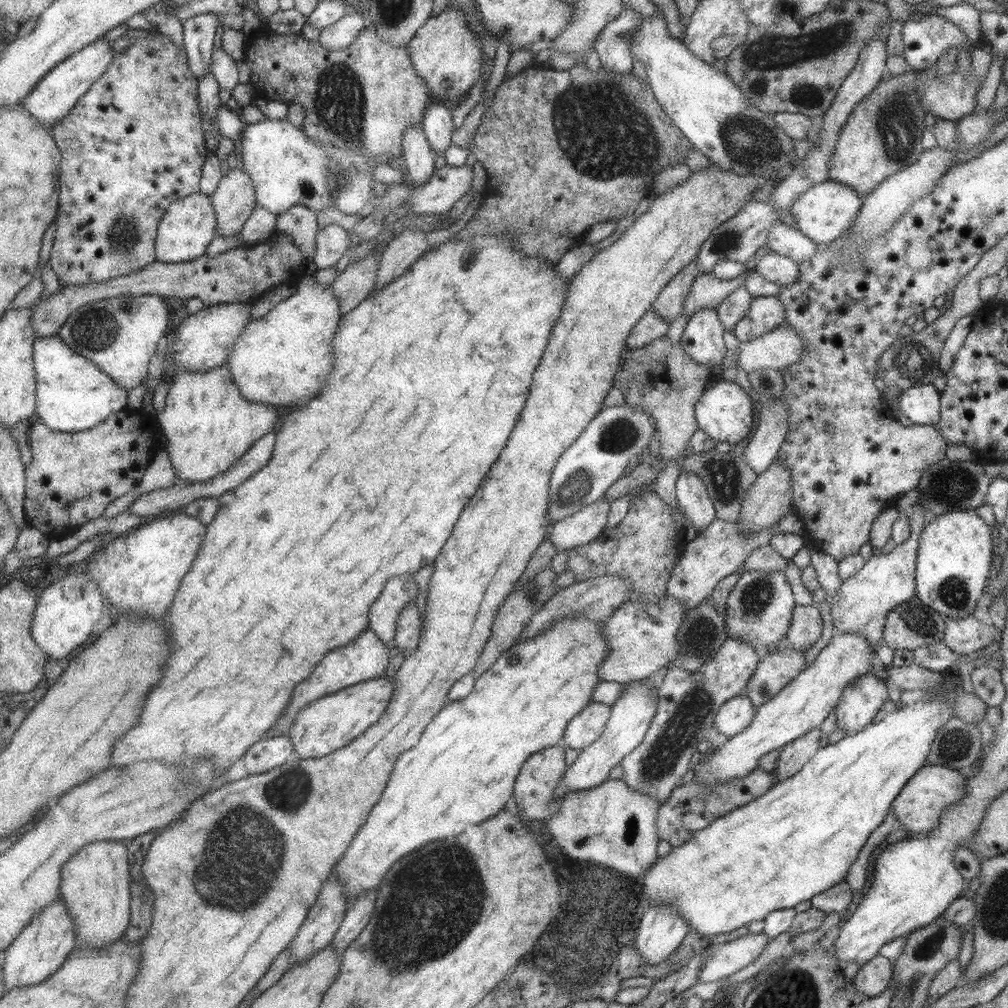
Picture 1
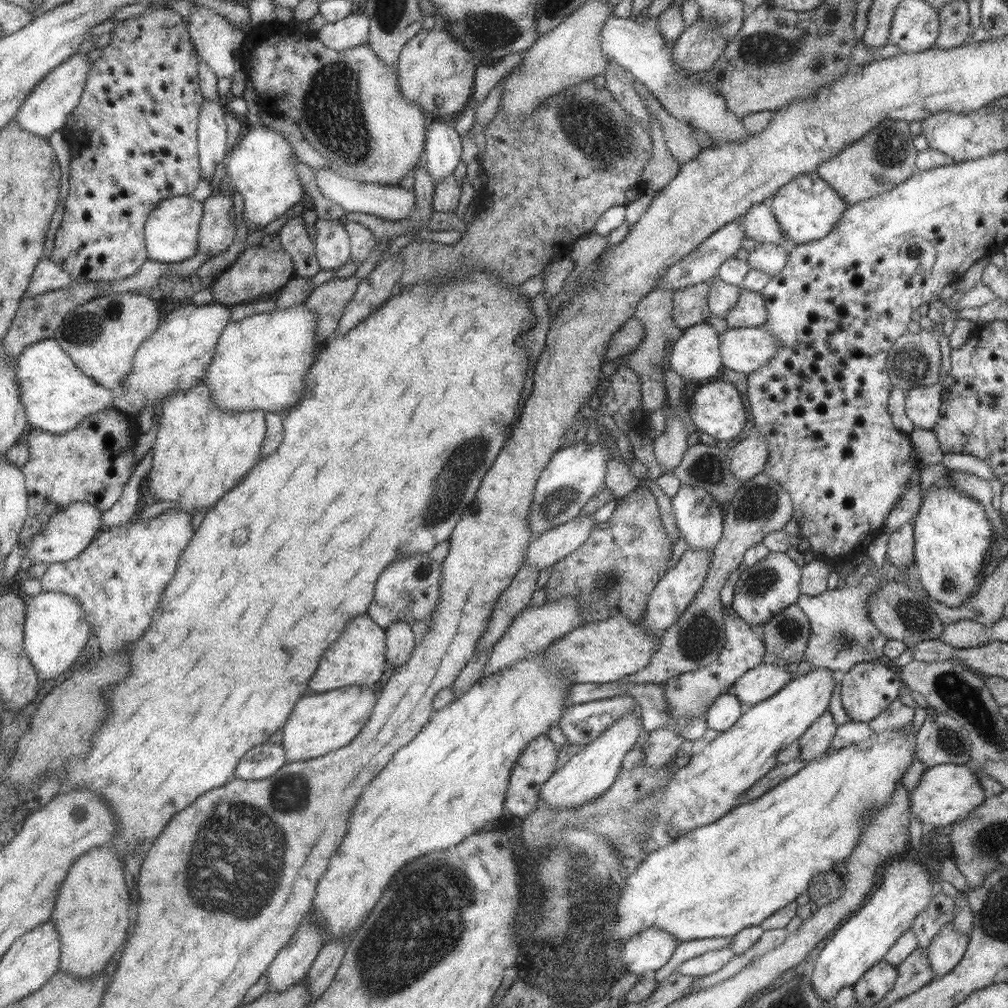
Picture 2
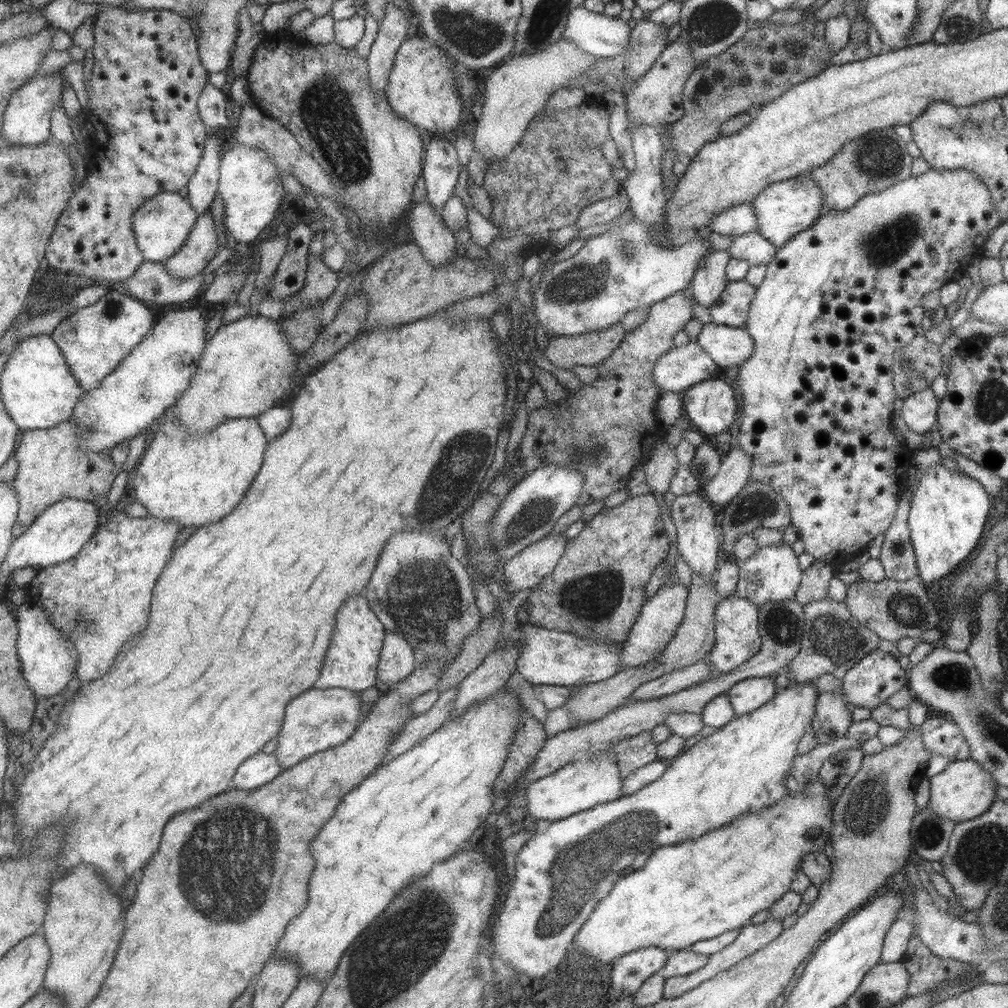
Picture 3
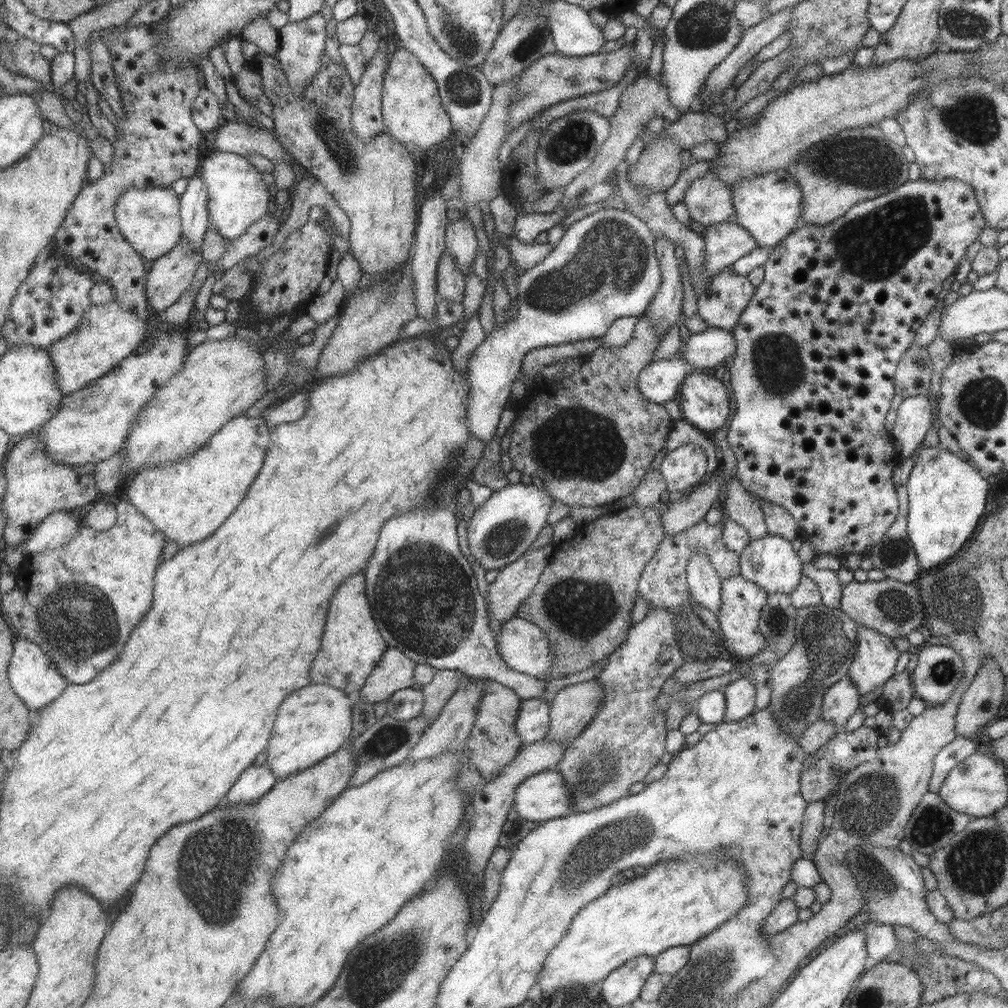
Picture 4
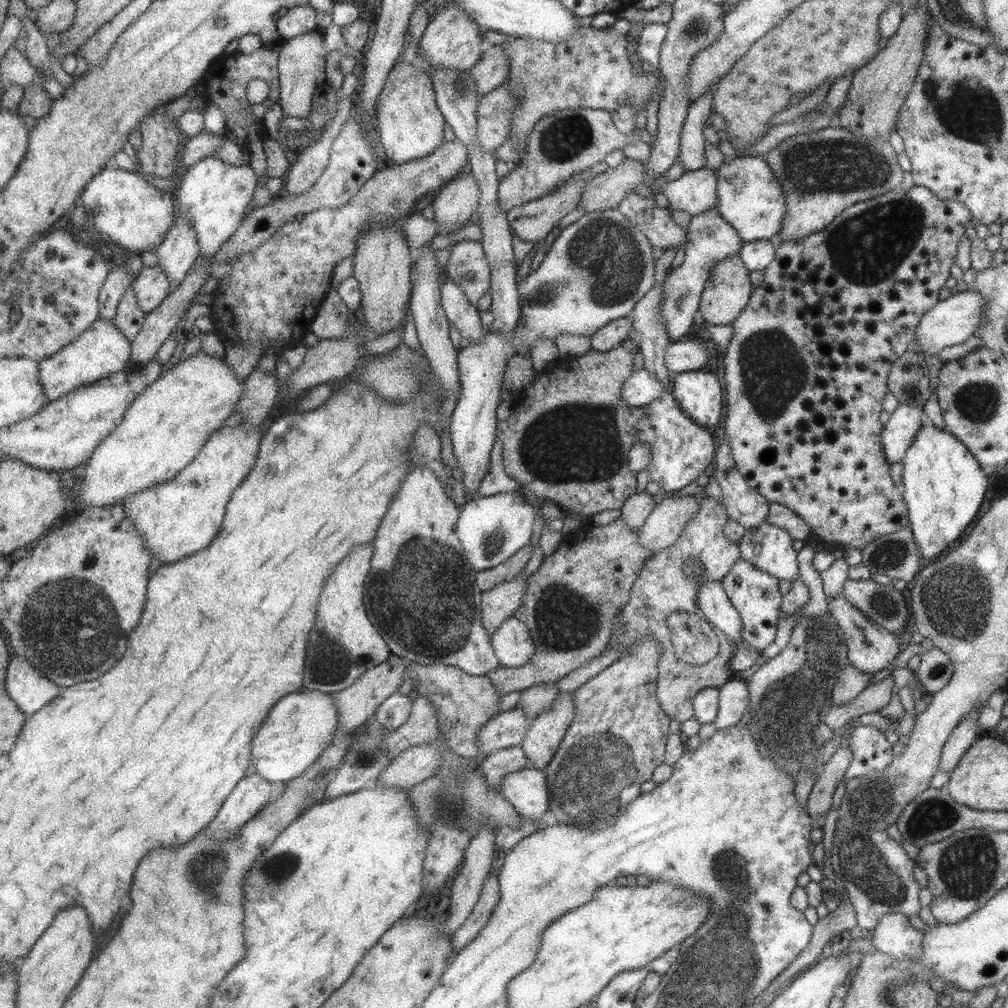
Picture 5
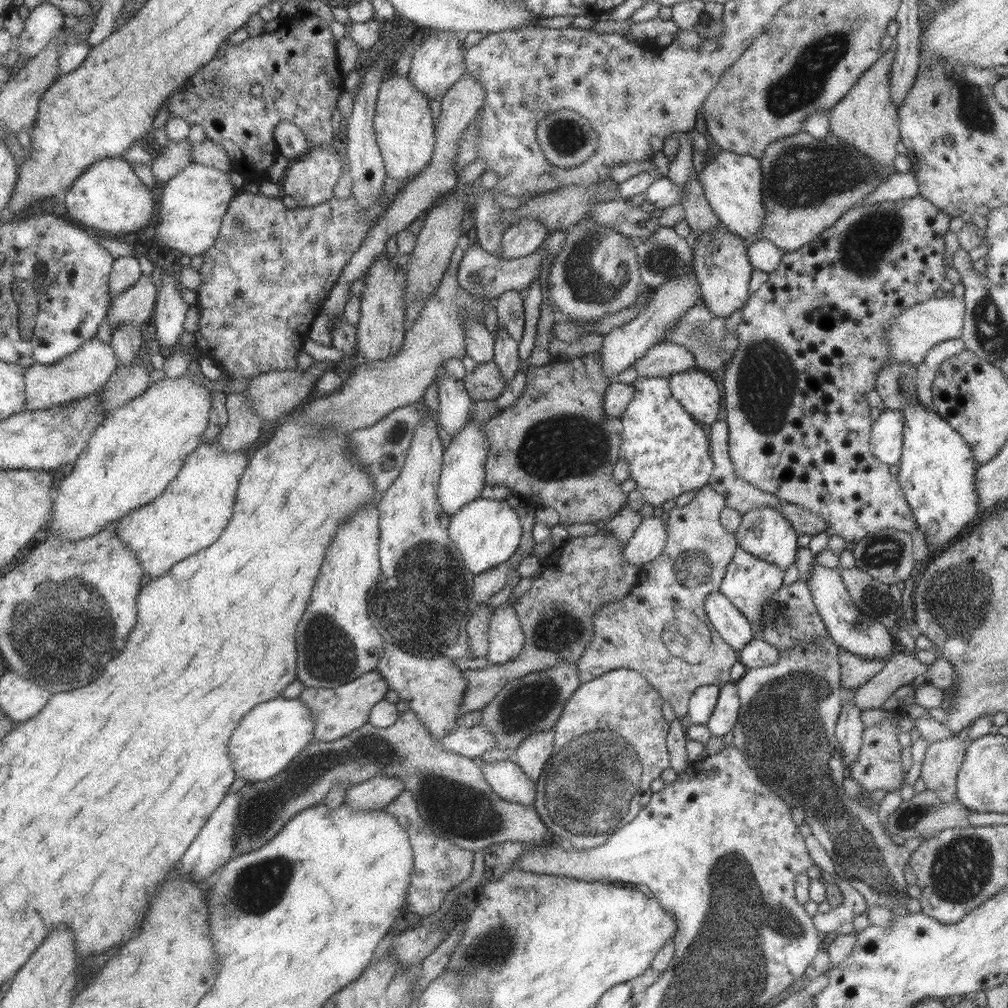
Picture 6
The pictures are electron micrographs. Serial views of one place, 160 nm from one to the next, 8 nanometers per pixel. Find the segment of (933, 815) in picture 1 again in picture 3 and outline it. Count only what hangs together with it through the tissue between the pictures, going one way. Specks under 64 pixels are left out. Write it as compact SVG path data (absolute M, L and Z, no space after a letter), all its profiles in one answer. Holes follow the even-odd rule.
M974 760L949 761L949 764L935 776L929 777L929 797L927 808L937 817L953 822L967 821L987 812L989 805L995 800L996 782Z

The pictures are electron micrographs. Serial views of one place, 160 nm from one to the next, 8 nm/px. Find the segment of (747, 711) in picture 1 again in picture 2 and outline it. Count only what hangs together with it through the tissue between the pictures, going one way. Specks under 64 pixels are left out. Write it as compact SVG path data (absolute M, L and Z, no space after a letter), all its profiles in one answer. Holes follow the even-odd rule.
M732 692L720 694L706 712L706 727L723 732L733 727L744 708Z

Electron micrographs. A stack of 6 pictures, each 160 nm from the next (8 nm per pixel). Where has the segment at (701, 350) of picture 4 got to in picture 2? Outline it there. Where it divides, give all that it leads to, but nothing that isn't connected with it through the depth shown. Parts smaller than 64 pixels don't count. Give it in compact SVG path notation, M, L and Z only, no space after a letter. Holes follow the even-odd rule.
M762 327L727 328L719 333L722 367L746 376L767 366L775 357L779 340Z

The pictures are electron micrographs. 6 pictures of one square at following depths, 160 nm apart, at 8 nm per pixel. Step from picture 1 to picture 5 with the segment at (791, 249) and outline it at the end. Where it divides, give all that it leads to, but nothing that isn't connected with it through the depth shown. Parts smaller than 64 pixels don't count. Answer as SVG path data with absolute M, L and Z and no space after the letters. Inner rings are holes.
M703 167L685 171L676 180L666 182L661 193L674 211L682 210L695 216L717 206L716 186L716 172Z

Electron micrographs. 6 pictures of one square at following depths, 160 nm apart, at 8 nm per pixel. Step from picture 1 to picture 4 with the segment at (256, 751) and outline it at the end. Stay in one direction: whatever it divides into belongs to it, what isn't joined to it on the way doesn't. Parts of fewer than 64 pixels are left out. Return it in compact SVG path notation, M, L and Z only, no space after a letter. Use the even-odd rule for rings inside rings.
M264 762L262 765L251 765L233 788L228 792L225 802L252 803L265 796L279 781L271 765Z

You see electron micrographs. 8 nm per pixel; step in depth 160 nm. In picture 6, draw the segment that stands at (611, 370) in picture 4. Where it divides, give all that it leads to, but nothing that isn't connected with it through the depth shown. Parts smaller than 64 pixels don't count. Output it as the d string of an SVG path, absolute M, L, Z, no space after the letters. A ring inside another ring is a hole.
M599 351L573 358L573 360L564 360L565 362L557 362L557 364L545 364L544 366L527 365L525 370L526 383L520 396L508 408L498 410L486 422L487 436L491 443L490 458L488 458L486 470L486 481L488 485L504 485L512 490L517 496L525 496L530 498L533 506L551 507L555 509L559 517L559 524L565 526L573 523L593 523L610 519L614 514L619 512L627 502L627 495L621 491L619 481L613 480L611 471L615 467L615 463L620 459L619 449L622 435L622 422L619 417L611 418L603 411L603 395L605 389L610 385L614 378L609 378L601 374L601 364L599 364Z

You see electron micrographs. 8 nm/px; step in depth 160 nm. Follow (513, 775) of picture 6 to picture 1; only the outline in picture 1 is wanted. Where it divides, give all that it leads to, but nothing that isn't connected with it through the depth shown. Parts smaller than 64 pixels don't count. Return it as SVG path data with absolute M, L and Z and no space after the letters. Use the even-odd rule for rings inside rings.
M647 679L631 681L623 685L623 692L619 693L614 703L609 706L609 715L603 732L600 732L589 746L578 751L573 763L566 767L560 782L563 793L587 790L602 783L607 778L609 770L615 764L619 764L620 760L643 740L651 719L655 716L658 690Z

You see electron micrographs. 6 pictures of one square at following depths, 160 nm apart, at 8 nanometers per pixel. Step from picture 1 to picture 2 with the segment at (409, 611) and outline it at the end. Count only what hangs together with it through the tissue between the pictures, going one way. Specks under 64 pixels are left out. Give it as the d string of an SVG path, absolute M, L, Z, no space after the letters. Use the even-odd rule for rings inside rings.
M393 623L387 631L389 666L394 670L408 663L418 646L411 623Z

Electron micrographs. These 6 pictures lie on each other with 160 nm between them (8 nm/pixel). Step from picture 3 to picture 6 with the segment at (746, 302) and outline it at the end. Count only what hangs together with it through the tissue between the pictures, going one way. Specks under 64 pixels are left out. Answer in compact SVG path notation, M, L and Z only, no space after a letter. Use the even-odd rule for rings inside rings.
M718 227L712 232L702 232L693 242L693 268L698 282L699 297L709 312L717 318L727 318L749 298L750 274L753 270L748 261L748 241L735 236L725 228Z

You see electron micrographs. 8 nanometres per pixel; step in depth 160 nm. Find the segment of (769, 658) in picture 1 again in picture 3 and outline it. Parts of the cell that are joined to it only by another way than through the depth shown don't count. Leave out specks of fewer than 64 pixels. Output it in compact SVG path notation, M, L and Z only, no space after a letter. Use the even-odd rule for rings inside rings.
M768 676L738 680L725 693L729 697L735 716L753 712L775 694L773 678Z

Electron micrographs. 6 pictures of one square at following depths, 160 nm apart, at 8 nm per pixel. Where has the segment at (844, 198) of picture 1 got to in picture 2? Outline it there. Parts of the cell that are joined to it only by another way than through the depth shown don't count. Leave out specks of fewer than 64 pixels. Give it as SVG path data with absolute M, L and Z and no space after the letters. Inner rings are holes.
M808 174L796 176L787 182L768 200L773 216L780 224L783 234L789 242L795 245L806 244L811 240L822 239L838 224L846 202L842 196L824 180Z

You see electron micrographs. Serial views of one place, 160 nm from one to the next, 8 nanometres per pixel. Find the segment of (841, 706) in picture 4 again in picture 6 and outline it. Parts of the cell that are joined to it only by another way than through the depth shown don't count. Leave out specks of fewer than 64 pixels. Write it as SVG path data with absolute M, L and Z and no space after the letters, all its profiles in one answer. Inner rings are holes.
M838 647L838 663L840 668L840 686L847 690L857 690L883 668L883 658L863 658L855 656Z

